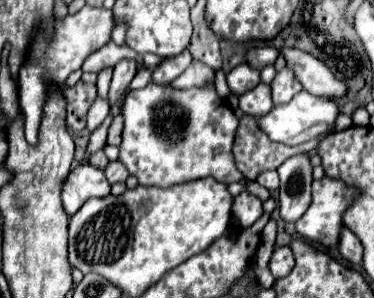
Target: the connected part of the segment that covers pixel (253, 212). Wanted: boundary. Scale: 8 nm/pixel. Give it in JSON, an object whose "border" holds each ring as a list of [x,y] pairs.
{"border":[[[244,191],[234,197],[232,213],[238,219],[240,227],[252,227],[256,223],[256,219],[262,215],[262,201]]]}

